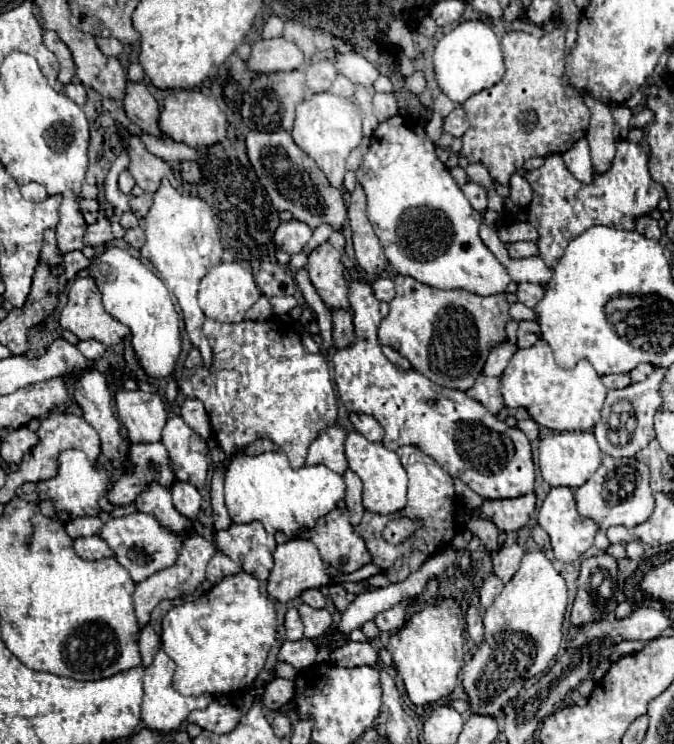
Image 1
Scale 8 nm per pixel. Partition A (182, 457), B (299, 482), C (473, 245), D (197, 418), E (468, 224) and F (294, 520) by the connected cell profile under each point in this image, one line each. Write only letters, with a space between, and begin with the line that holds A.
A
B F
C E
D

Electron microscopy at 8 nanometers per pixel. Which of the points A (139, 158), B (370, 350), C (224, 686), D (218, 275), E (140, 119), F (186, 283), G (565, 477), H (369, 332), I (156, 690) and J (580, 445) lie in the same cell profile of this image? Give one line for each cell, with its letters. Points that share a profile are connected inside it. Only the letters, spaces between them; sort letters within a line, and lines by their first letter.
A
B H
C
D
E
F
G J
I

